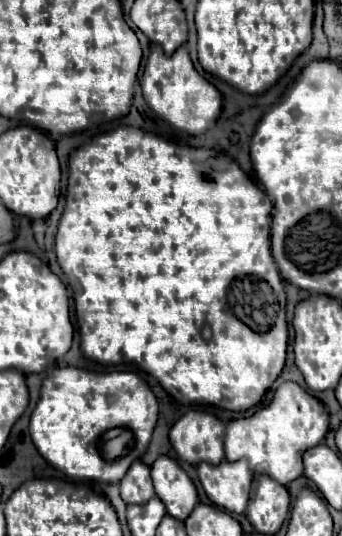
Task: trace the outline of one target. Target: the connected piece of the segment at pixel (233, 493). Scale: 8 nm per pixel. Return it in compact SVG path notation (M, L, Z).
M245 459L241 461L221 461L219 465L211 465L211 463L199 463L197 465L197 473L199 473L199 479L201 479L201 485L207 493L207 497L217 505L217 507L223 507L231 513L243 513L245 507L247 507L247 501L249 501L249 489L251 489L251 479L253 479L253 473L249 471L249 465Z

